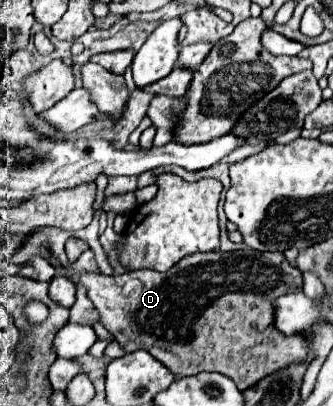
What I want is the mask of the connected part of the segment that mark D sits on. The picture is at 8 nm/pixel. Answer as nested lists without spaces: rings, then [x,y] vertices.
[[[239,250],[239,252],[227,252],[227,254],[221,254],[221,252],[197,252],[197,254],[191,254],[191,256],[185,256],[177,266],[173,266],[169,272],[157,272],[157,270],[147,270],[147,268],[141,268],[141,270],[131,270],[127,274],[121,274],[121,276],[105,276],[105,274],[85,274],[79,278],[79,282],[85,286],[87,290],[87,296],[91,298],[93,306],[99,310],[101,314],[101,324],[113,334],[113,338],[119,342],[119,346],[131,354],[135,350],[151,350],[153,358],[157,358],[161,364],[165,364],[175,376],[195,376],[195,374],[201,374],[201,372],[219,372],[219,374],[225,374],[229,376],[239,390],[247,390],[249,386],[257,384],[257,380],[261,380],[263,376],[267,374],[273,374],[275,370],[279,368],[285,368],[289,366],[291,362],[303,362],[305,356],[307,356],[307,340],[303,336],[283,336],[275,326],[273,326],[273,306],[271,306],[271,300],[283,296],[285,292],[291,292],[295,288],[301,288],[303,286],[303,278],[301,278],[301,270],[299,268],[293,268],[285,256],[281,252],[255,252],[255,250]]]

